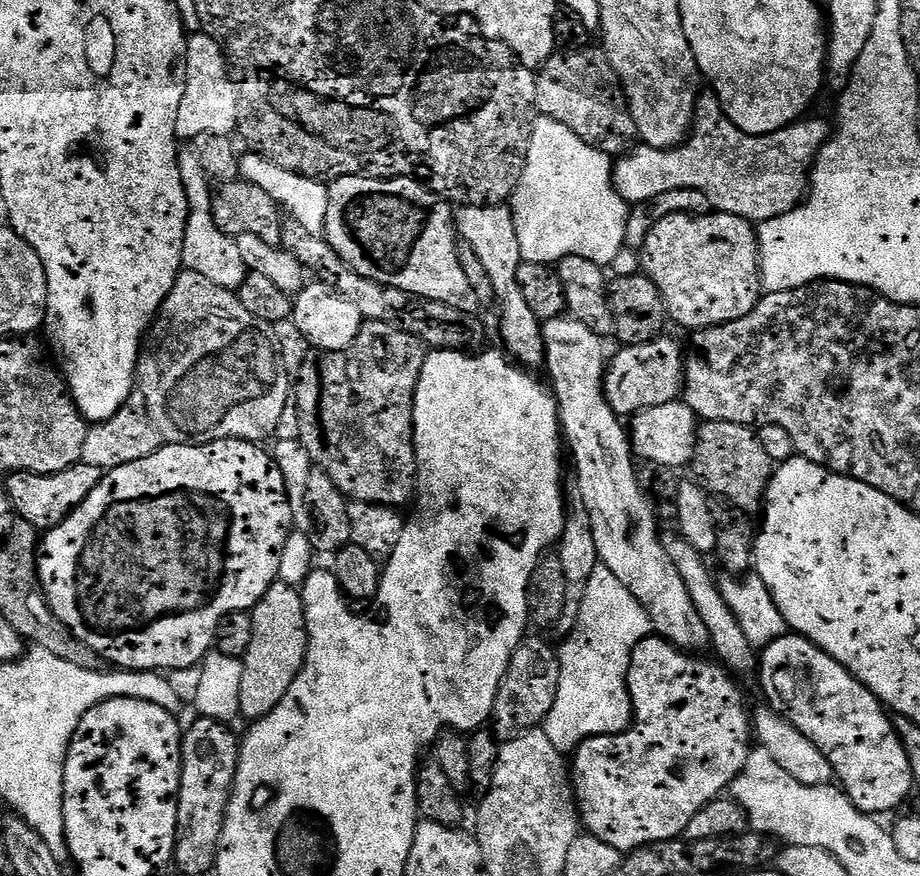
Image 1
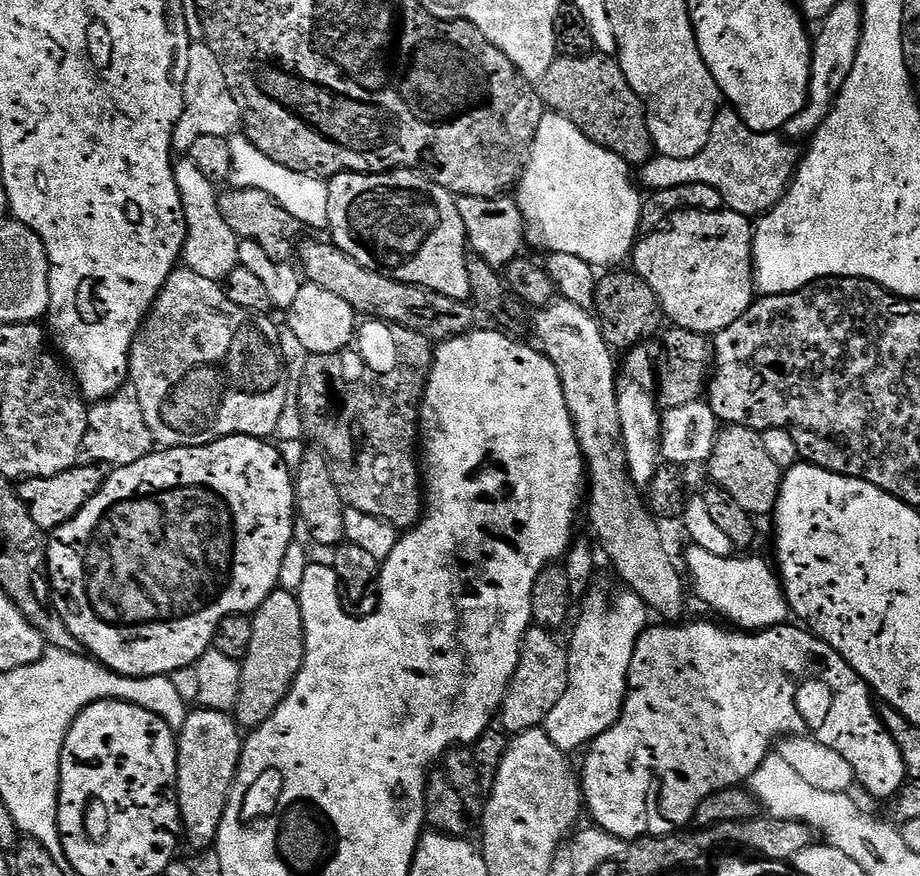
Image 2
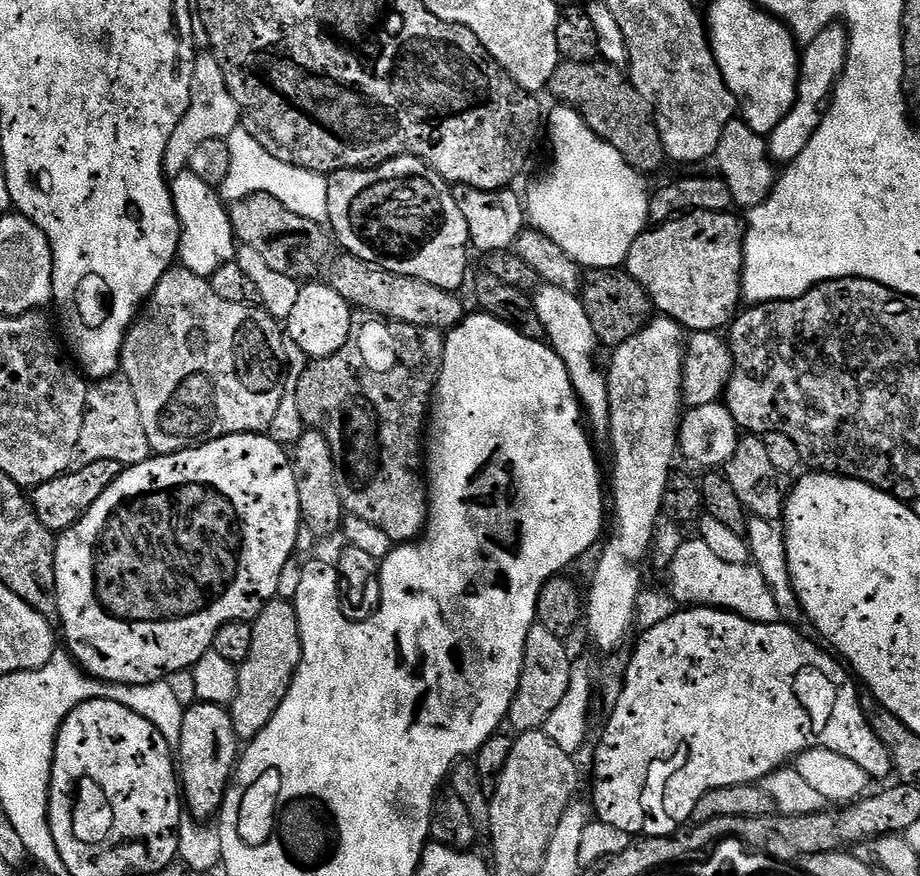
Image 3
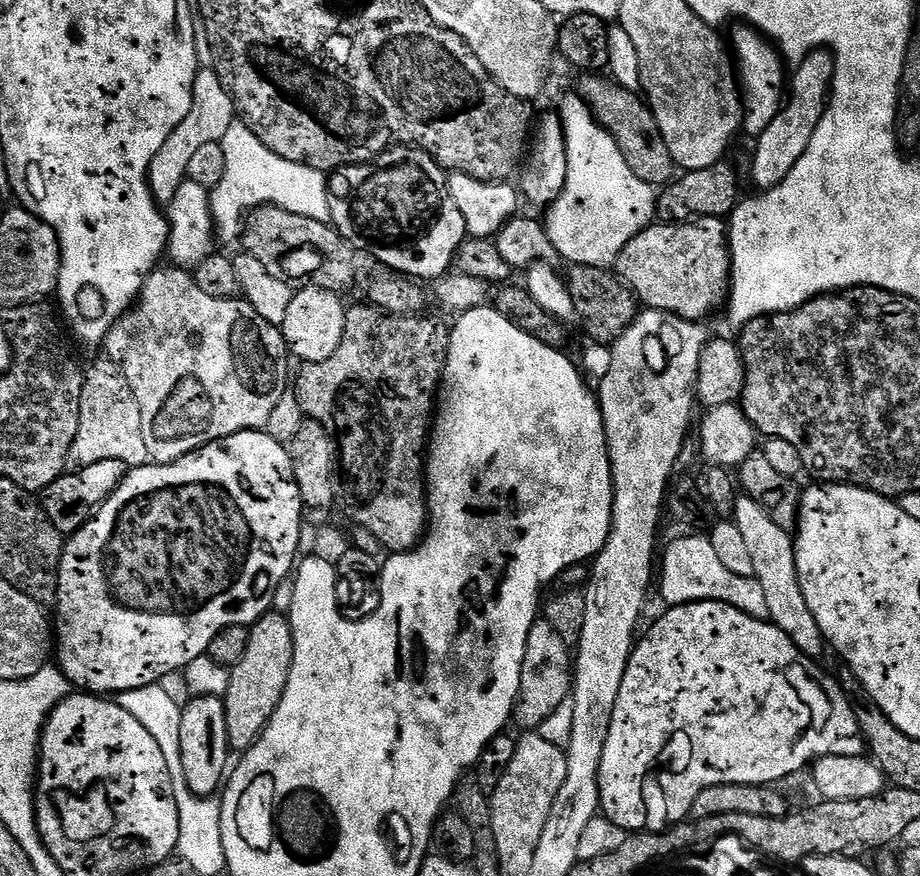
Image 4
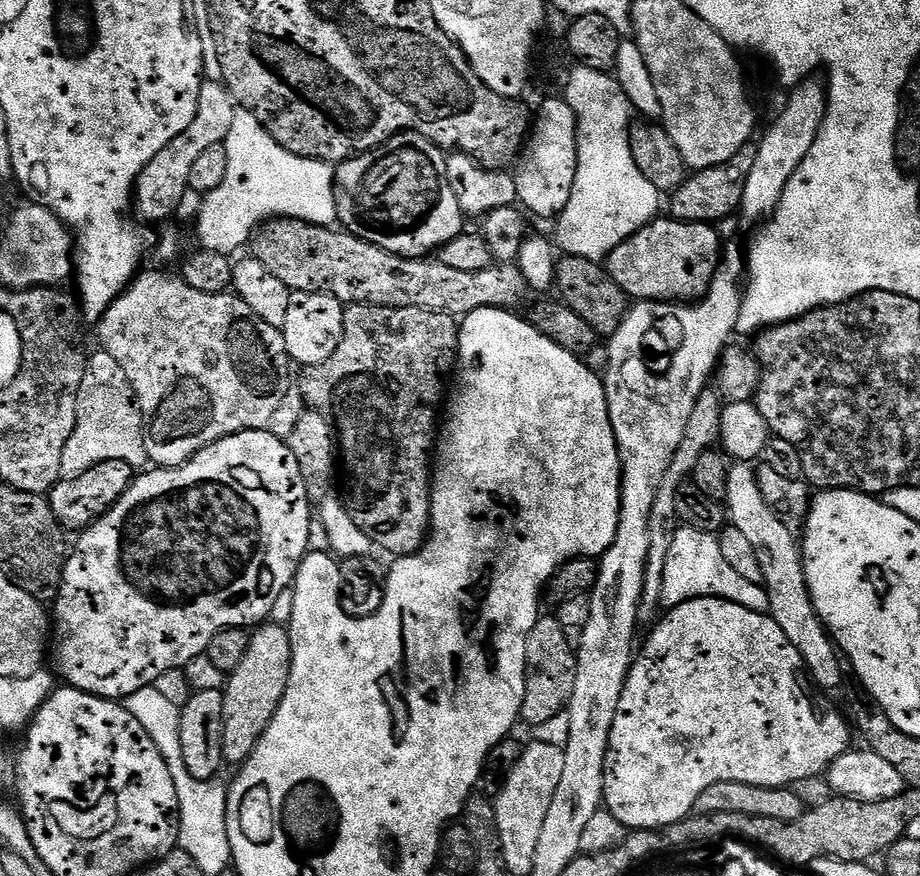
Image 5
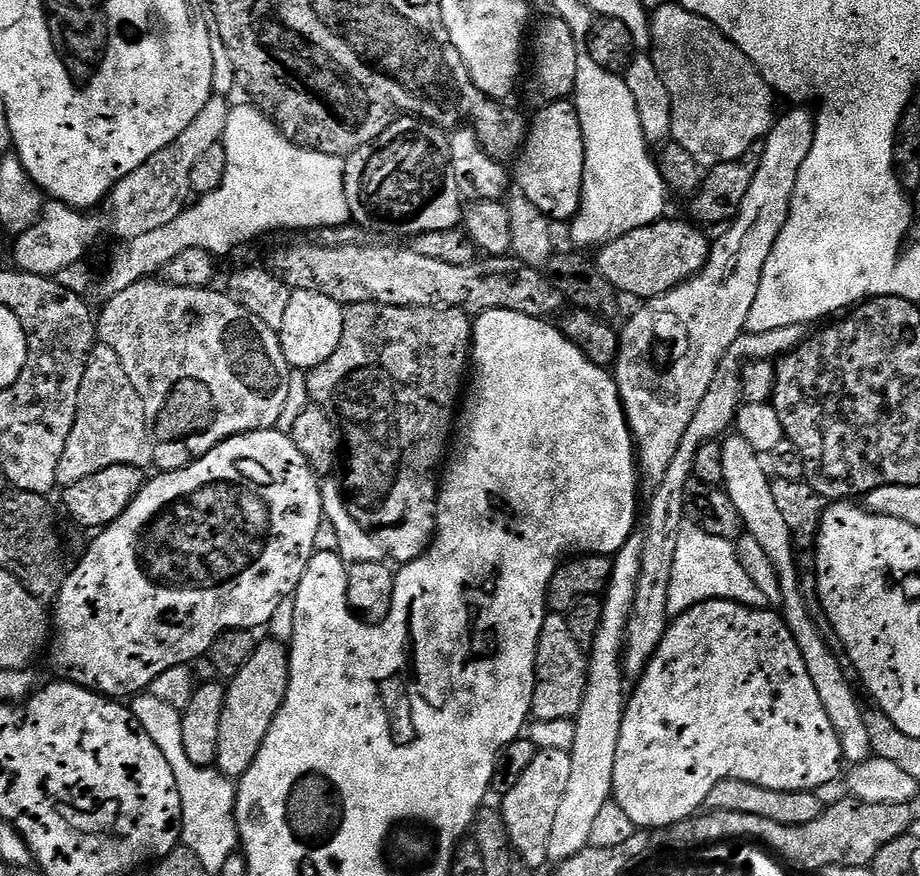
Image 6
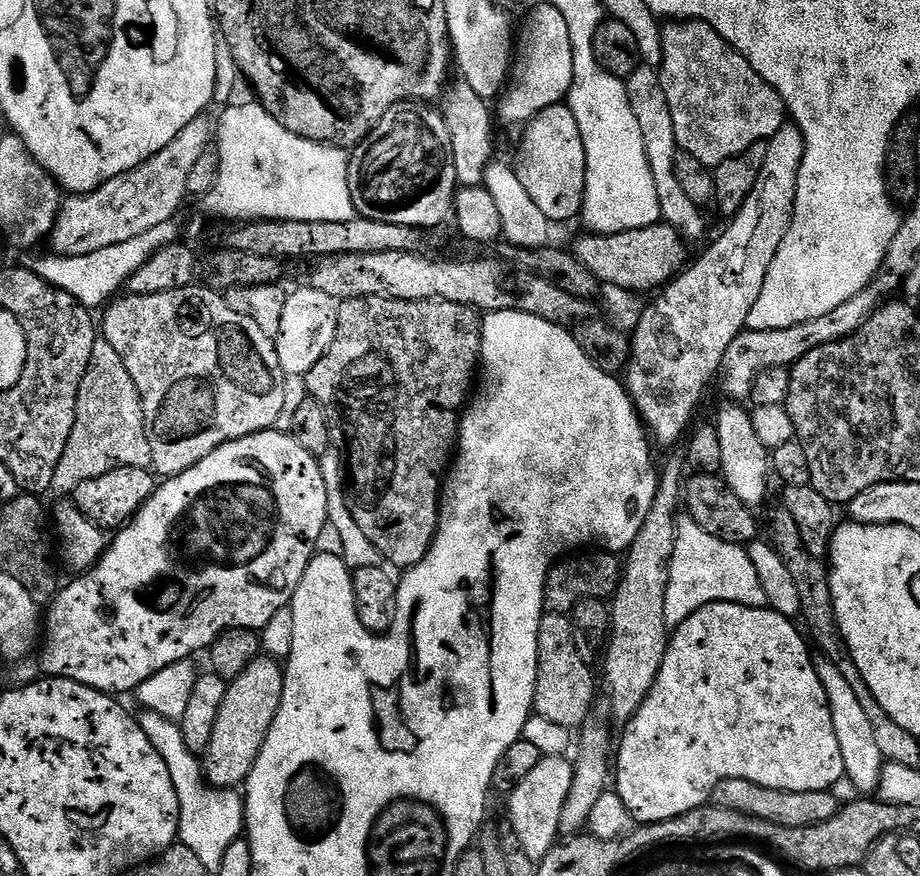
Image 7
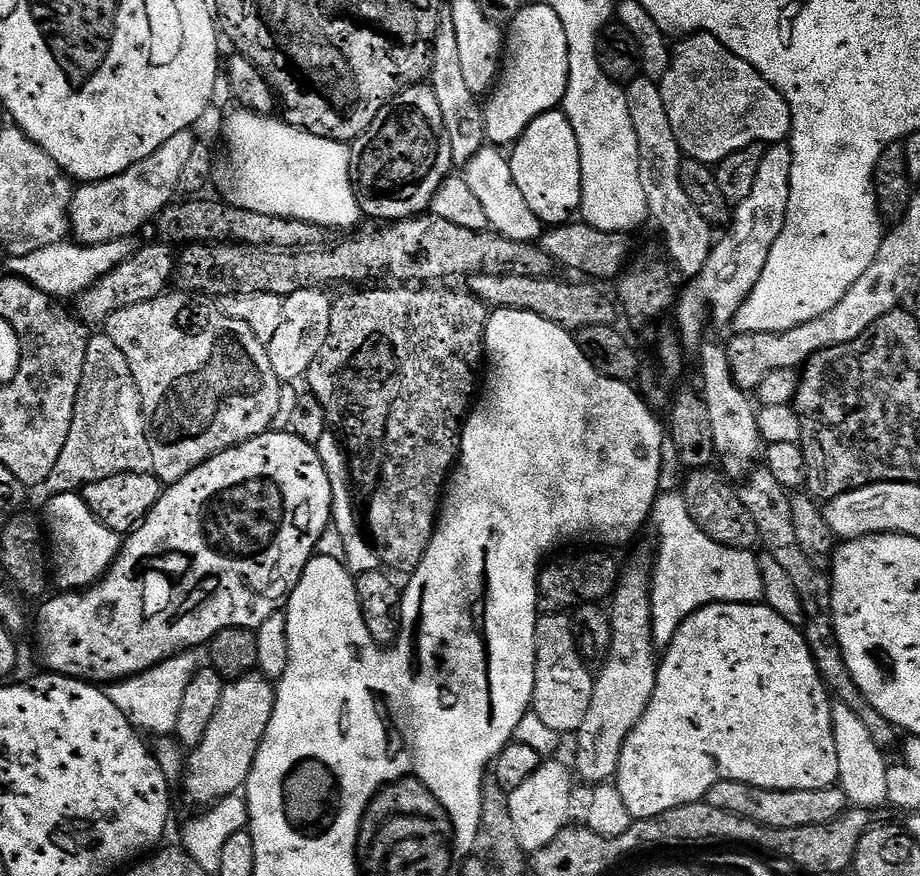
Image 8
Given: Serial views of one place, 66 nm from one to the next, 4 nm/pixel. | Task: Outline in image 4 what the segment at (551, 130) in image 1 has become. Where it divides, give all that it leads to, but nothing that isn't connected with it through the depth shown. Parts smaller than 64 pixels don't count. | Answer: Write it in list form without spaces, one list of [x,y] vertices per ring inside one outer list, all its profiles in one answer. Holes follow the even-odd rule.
[[[577,94],[562,97],[558,113],[564,127],[568,169],[564,189],[546,212],[548,237],[569,265],[608,268],[615,265],[626,242],[657,219],[657,193],[630,170],[618,142],[596,122],[582,97]]]

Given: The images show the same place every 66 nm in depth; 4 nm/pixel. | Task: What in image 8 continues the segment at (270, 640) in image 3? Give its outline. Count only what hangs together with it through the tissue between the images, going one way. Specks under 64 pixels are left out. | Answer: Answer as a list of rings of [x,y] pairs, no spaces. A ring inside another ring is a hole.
[[[244,676],[225,687],[222,702],[218,710],[214,710],[214,718],[210,726],[206,726],[202,742],[191,749],[182,773],[184,788],[194,803],[211,806],[227,796],[237,795],[247,785],[275,705],[276,684],[265,676]]]

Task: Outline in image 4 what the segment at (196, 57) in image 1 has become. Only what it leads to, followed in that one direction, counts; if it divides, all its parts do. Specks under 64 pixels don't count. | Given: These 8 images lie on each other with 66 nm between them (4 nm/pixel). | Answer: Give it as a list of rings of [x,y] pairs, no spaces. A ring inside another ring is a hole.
[[[201,67],[194,78],[192,87],[192,109],[190,114],[176,127],[174,134],[166,138],[162,150],[150,162],[148,171],[148,186],[152,190],[152,197],[161,206],[167,206],[178,194],[178,186],[188,179],[188,167],[195,152],[201,146],[218,144],[223,141],[226,130],[237,119],[238,113],[232,103],[231,94],[222,86],[218,74],[211,67]]]

